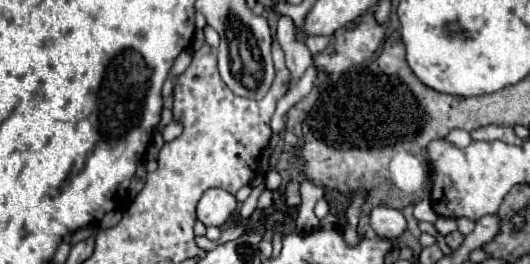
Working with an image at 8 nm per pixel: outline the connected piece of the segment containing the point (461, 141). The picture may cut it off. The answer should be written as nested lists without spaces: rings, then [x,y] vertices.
[[[453,129],[453,131],[447,135],[447,139],[449,139],[453,145],[457,145],[457,147],[467,147],[467,145],[471,143],[469,133],[463,131],[463,129]]]

